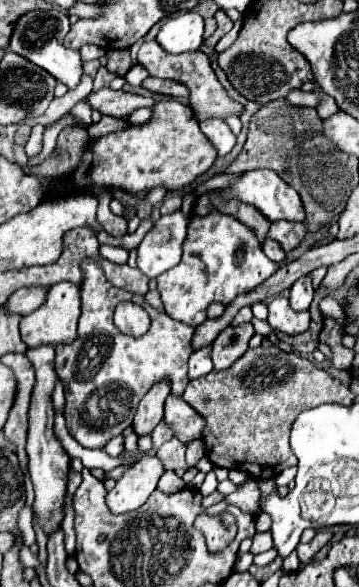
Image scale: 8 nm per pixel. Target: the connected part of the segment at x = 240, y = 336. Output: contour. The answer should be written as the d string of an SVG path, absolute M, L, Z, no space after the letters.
M251 322L225 328L211 344L213 370L227 370L231 364L235 364L249 350L249 340L253 334L255 330Z

